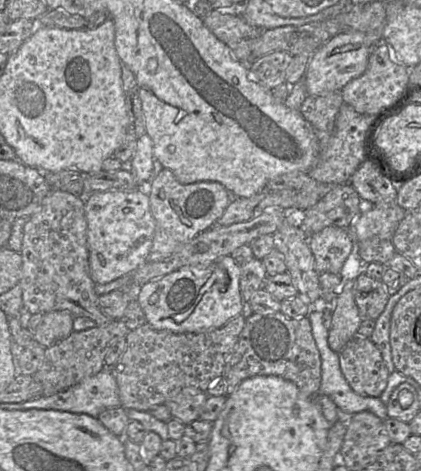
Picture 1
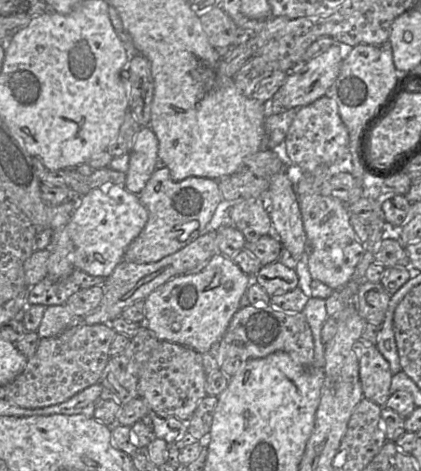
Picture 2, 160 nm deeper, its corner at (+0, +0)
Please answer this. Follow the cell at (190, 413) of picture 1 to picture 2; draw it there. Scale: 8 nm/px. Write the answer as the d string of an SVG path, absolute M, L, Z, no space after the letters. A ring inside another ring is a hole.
M159 341L140 370L138 394L151 413L164 419L176 417L188 421L199 402L207 395L205 385L206 373L201 353L178 343Z

